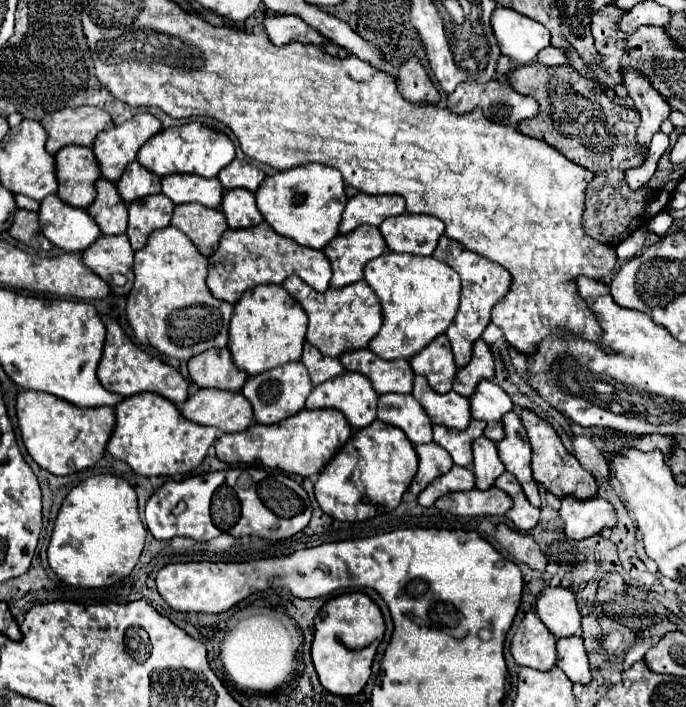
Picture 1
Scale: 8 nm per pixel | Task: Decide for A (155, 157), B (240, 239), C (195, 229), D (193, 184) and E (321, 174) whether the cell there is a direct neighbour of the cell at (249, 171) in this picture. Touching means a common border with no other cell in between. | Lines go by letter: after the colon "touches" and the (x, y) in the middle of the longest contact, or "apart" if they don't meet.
A: touches (225, 166)
B: apart
C: apart
D: touches (221, 183)
E: touches (259, 185)

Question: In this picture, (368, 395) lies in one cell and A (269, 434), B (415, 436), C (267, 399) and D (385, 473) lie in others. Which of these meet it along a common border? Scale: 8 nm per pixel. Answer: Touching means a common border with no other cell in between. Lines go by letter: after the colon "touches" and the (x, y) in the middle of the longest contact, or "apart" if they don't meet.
A: touches (333, 409)
B: touches (376, 406)
C: touches (307, 396)
D: touches (365, 426)

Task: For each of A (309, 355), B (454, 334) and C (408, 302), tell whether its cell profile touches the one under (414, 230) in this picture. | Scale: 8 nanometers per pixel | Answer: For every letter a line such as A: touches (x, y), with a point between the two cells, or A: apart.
A: apart
B: touches (437, 244)
C: touches (409, 253)

